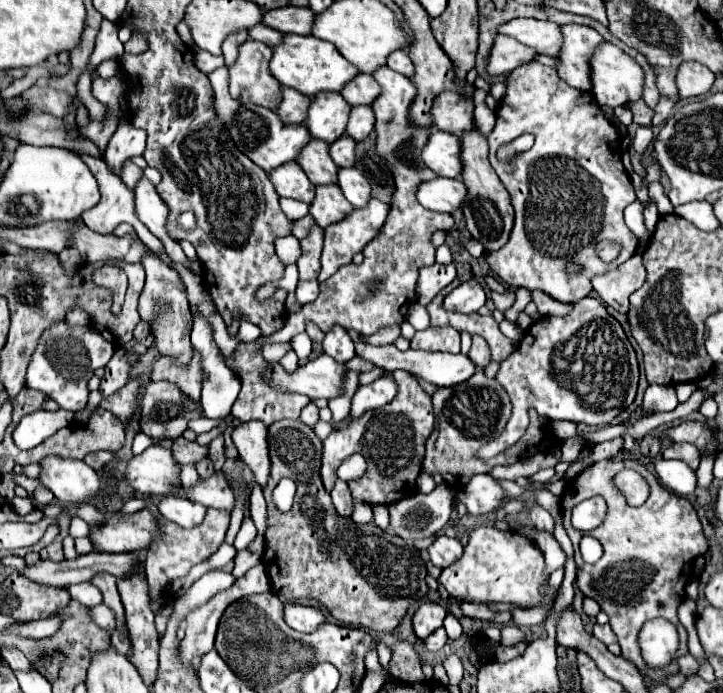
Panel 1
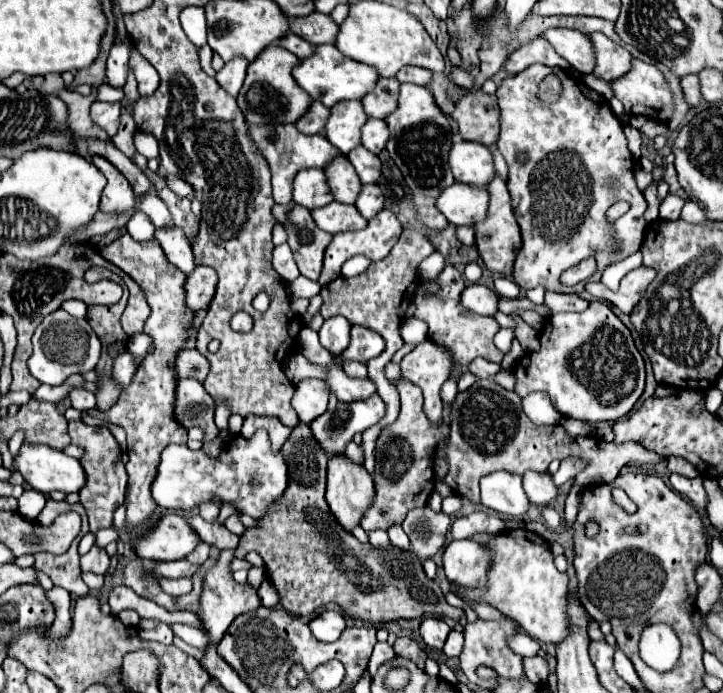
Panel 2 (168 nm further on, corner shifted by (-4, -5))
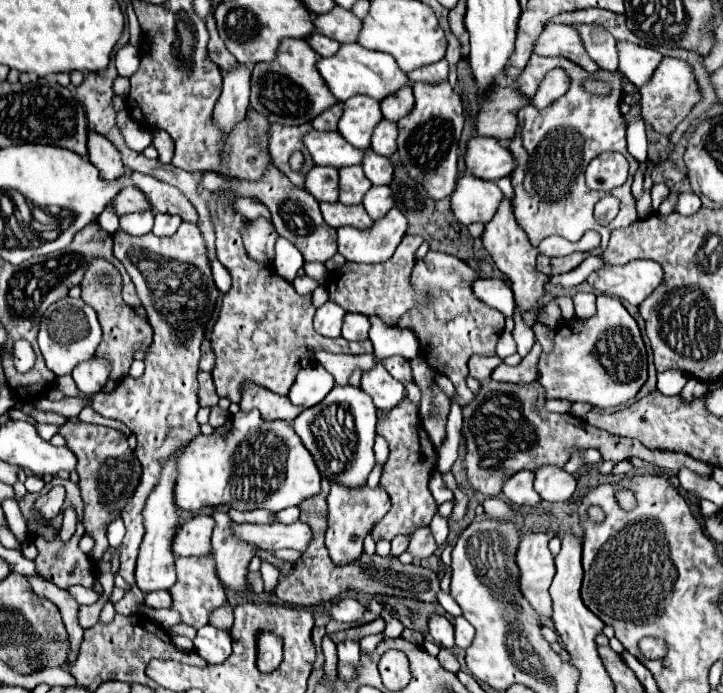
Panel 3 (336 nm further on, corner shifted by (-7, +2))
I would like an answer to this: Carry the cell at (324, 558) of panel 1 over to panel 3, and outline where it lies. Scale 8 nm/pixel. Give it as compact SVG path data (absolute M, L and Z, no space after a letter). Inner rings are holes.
M321 478L321 492L299 504L299 510L301 510L299 520L309 524L313 538L311 538L307 550L301 554L301 558L297 562L293 562L291 572L285 578L279 578L275 596L281 602L297 606L297 608L307 608L307 606L331 602L347 590L373 594L373 596L385 594L385 596L395 596L395 598L413 598L413 600L421 600L421 602L431 602L431 604L437 602L437 594L441 590L439 576L431 568L421 568L415 564L401 564L393 554L383 558L379 554L369 556L367 552L363 552L361 558L351 564L341 564L341 566L335 564L323 542L325 530L327 530L327 502L325 502L327 494L329 494L329 480Z

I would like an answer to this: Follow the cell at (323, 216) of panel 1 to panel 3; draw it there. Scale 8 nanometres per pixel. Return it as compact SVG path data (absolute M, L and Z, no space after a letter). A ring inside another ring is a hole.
M321 202L321 214L325 218L325 222L333 228L341 228L341 226L355 226L355 228L369 228L373 224L373 220L369 218L369 214L365 212L365 208L361 204L357 206L347 206L341 202Z

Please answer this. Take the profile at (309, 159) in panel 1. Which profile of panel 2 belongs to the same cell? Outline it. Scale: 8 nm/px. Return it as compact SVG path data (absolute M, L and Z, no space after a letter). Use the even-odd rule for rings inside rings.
M336 157L326 169L324 169L326 177L328 177L328 185L334 193L334 199L338 203L354 203L358 197L358 191L362 189L362 183L354 171L354 167L348 163L348 159L344 157Z

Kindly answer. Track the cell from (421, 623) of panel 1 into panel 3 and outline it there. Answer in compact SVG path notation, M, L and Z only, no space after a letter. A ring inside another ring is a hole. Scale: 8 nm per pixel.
M433 614L429 618L429 634L433 636L433 642L443 648L453 648L453 624L439 614Z

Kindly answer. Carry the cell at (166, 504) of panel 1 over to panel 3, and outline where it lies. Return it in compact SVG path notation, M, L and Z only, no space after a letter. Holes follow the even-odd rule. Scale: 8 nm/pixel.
M231 522L231 532L245 544L251 544L259 550L279 550L293 548L303 552L311 540L309 526L303 522L295 524L237 524Z

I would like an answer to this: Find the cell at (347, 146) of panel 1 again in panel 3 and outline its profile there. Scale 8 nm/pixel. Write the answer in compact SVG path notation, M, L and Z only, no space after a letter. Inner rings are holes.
M367 148L363 156L363 172L371 184L389 184L393 178L393 166L389 158L377 156L371 148Z

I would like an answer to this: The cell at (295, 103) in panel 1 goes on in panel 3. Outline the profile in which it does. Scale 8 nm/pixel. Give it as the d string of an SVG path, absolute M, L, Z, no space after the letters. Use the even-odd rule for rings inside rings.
M335 102L331 108L313 118L311 126L315 130L337 130L337 120L341 118L341 112L343 112L343 102Z

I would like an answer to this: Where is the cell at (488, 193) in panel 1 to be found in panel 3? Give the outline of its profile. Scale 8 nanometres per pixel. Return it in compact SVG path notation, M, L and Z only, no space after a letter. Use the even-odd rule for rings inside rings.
M509 198L501 200L497 214L493 216L491 222L485 224L485 232L483 232L481 240L483 240L485 250L491 254L493 262L497 264L497 268L511 280L511 288L513 288L517 304L521 306L521 312L527 312L529 308L533 308L537 304L537 300L543 296L543 286L547 282L547 276L537 272L537 268L535 268L535 256L539 254L539 250L533 248L527 234L521 232Z

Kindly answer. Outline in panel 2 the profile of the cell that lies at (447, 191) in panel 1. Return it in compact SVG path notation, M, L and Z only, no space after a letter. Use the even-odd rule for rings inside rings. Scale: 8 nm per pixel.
M454 183L442 191L436 205L450 223L460 227L480 223L486 217L488 201L490 195L486 187Z

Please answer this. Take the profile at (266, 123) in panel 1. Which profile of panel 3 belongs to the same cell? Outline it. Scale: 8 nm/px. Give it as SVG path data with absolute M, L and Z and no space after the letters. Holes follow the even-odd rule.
M311 130L303 136L303 144L309 150L315 164L321 166L353 166L361 164L363 150L353 148L339 132L317 132Z

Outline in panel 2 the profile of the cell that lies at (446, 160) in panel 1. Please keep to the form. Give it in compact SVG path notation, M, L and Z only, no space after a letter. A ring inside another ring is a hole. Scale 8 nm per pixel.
M460 141L452 145L450 169L456 181L478 187L486 187L496 175L490 149L486 145L470 143L470 141Z

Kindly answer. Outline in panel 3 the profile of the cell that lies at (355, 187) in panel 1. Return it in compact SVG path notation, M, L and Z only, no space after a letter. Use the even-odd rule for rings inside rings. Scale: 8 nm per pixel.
M371 186L367 190L367 194L363 196L363 206L373 220L379 220L379 216L385 216L389 212L389 208L393 208L391 188L389 186Z

